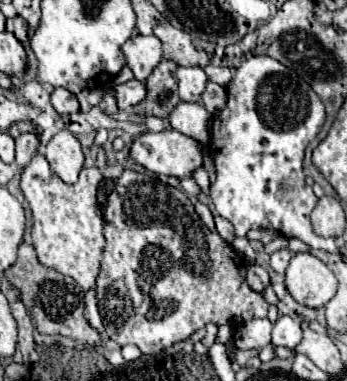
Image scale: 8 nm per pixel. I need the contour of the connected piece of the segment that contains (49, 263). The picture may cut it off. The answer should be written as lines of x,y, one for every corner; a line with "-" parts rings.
36,154
32,162
24,166
20,180
20,188
34,216
32,238
40,264
60,274
72,276
84,292
94,288
96,284
96,276
102,260
102,248
104,248
102,216
98,214
98,202
96,202
96,192
102,174
98,168
90,168
90,172
88,174
86,172
88,168
82,170
80,180
74,186
70,186
52,172
48,160
42,154

